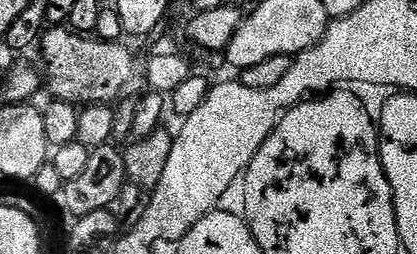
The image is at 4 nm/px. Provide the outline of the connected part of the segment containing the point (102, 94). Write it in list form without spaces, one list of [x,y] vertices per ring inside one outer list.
[[[53,26],[41,37],[39,53],[45,63],[43,80],[54,100],[65,100],[69,104],[112,105],[120,97],[127,82],[131,82],[135,69],[133,56],[124,48],[124,43],[110,42],[78,34],[65,26]]]

